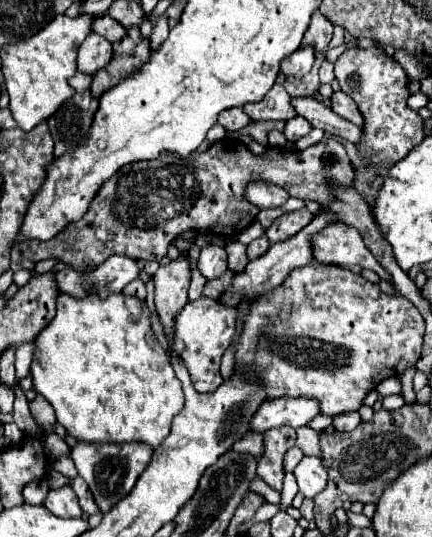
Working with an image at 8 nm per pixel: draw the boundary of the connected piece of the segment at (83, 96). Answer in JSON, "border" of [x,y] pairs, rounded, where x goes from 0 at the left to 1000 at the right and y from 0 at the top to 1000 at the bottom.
{"border":[[[178,134],[164,149],[174,179],[113,220],[118,253],[127,261],[127,291],[141,294],[160,276],[178,276],[201,257],[229,190],[211,179],[211,142]]]}

